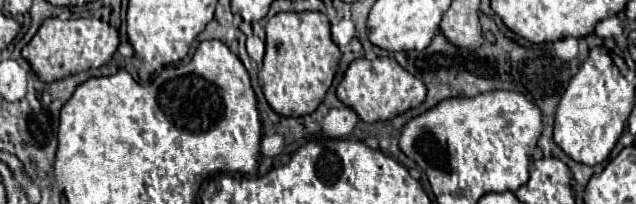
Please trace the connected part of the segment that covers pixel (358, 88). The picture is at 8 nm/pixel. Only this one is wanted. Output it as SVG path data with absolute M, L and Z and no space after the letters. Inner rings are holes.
M359 58L353 60L347 68L341 84L337 86L337 98L353 108L363 122L379 122L387 118L395 118L411 108L417 108L425 100L425 84L401 68L395 58Z

